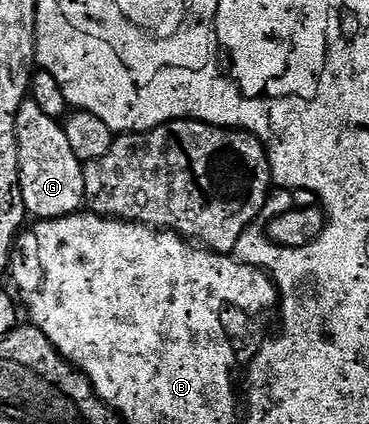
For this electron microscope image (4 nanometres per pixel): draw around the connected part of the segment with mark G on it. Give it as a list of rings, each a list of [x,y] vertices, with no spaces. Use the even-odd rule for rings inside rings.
[[[25,102],[16,115],[20,151],[20,189],[24,210],[37,221],[57,220],[81,211],[84,204],[84,164],[70,150],[61,121],[47,117],[33,102]]]

